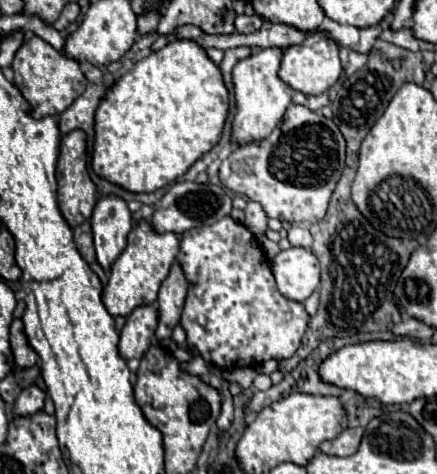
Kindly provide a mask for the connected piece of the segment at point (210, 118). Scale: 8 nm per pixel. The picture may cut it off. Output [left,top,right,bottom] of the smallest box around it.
[91,40,229,192]

